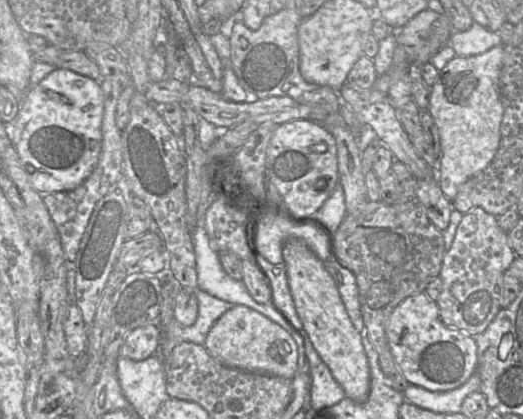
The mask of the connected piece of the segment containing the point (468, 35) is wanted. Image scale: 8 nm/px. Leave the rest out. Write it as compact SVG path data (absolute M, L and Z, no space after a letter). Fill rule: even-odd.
M474 22L468 30L454 32L448 45L455 50L456 56L469 57L483 54L496 46L503 45L503 42L497 33Z

